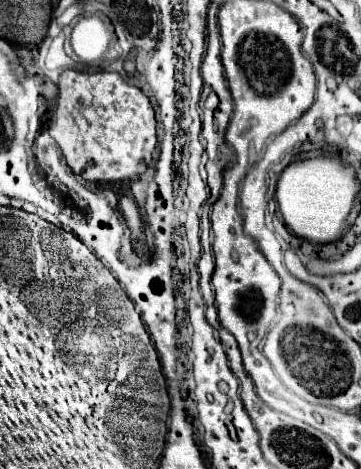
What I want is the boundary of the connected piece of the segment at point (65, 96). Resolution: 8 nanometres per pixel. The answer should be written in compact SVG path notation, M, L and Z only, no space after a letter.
M65 70L59 76L59 96L55 118L49 126L49 134L59 144L69 168L85 180L93 182L119 182L135 180L143 174L151 162L151 154L157 144L155 136L155 112L149 98L137 88L127 84L117 72L77 72Z

